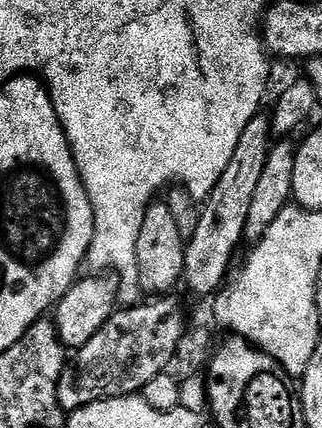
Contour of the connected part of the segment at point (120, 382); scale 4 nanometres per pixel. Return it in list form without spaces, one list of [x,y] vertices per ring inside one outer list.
[[[175,296],[116,309],[96,336],[78,349],[75,375],[68,373],[58,384],[58,400],[64,411],[82,410],[105,399],[138,395],[154,376],[164,373],[187,327],[187,312],[171,297]]]

